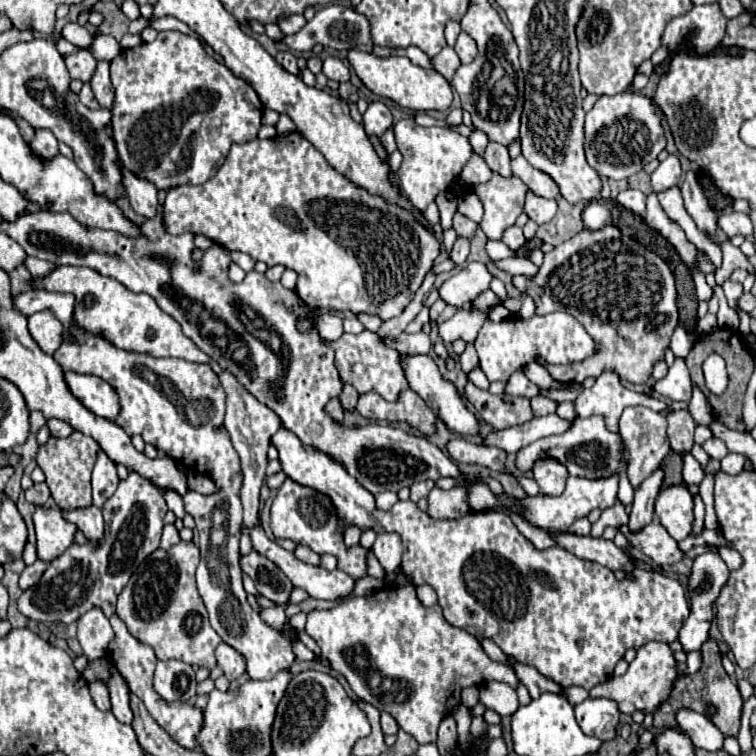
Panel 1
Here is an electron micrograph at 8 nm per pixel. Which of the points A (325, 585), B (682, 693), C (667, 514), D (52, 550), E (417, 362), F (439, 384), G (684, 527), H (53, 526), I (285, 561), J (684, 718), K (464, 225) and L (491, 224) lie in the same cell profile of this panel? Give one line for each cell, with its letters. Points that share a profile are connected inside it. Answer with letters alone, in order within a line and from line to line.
A I
B
C G
D H
E F
J
K
L

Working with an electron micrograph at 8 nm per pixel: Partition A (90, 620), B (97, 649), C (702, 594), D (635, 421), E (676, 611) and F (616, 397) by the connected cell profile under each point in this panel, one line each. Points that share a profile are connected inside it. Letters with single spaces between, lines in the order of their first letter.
A B
C
D
E
F

